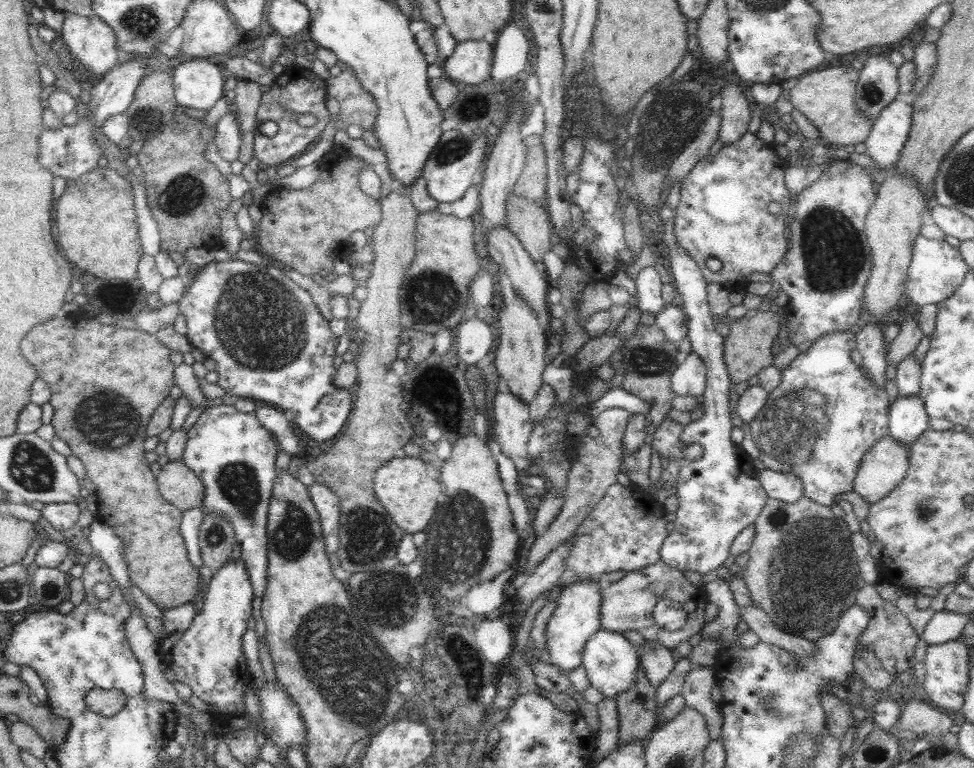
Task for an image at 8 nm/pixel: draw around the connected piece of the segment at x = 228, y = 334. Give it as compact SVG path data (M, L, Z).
M228 258L223 262L210 262L210 264L206 264L198 270L196 278L192 280L192 284L188 286L188 290L185 290L181 296L178 302L178 308L179 312L186 317L186 324L188 325L187 340L193 349L201 350L206 358L210 357L216 361L215 371L218 373L217 383L224 388L227 394L268 402L268 404L273 404L274 407L283 412L290 410L290 412L292 412L292 420L298 424L300 430L302 430L304 434L308 434L308 436L310 436L312 440L316 440L316 442L332 440L340 430L345 428L344 426L348 420L348 416L352 413L353 403L352 394L349 394L346 389L336 386L333 382L333 378L337 372L333 363L334 358L337 356L335 351L339 342L338 337L330 330L329 321L322 317L318 307L314 305L310 293L301 286L298 286L298 283L288 277L286 273L282 272L280 267L274 265L255 265L236 258Z

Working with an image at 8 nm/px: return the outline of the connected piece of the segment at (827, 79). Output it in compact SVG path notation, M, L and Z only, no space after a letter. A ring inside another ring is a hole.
M849 64L842 67L828 67L821 71L804 73L798 83L789 90L790 102L794 110L799 110L817 126L821 138L830 146L843 147L864 143L870 135L872 122L860 116L856 108L855 86L859 81L860 72Z

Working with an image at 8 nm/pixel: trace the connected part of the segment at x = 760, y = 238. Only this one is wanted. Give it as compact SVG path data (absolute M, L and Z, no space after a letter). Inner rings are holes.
M748 132L736 143L724 144L715 156L704 156L698 164L684 177L681 182L680 201L676 208L674 220L674 236L678 245L688 250L692 259L698 263L701 273L709 283L720 284L729 292L745 292L749 283L746 276L764 272L768 274L782 262L788 241L784 236L786 230L787 208L792 201L793 194L788 191L784 183L784 174L789 167L790 160L783 159L776 153L773 144L768 144L757 135ZM780 202L782 211L771 214L769 204ZM708 257L721 260L723 267L717 272L706 266Z

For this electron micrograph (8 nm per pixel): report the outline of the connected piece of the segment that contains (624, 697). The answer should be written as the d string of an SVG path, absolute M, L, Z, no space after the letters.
M638 666L636 672L636 682L639 686L634 686L626 692L616 696L617 711L619 718L619 740L621 742L644 742L653 731L657 710L657 689L649 686L644 671L644 666Z

